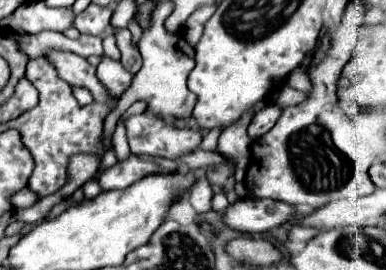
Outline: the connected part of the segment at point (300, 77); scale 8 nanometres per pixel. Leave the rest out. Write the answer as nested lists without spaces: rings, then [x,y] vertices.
[[[291,72],[287,78],[287,86],[301,90],[301,92],[309,92],[311,90],[311,80],[305,72]]]

